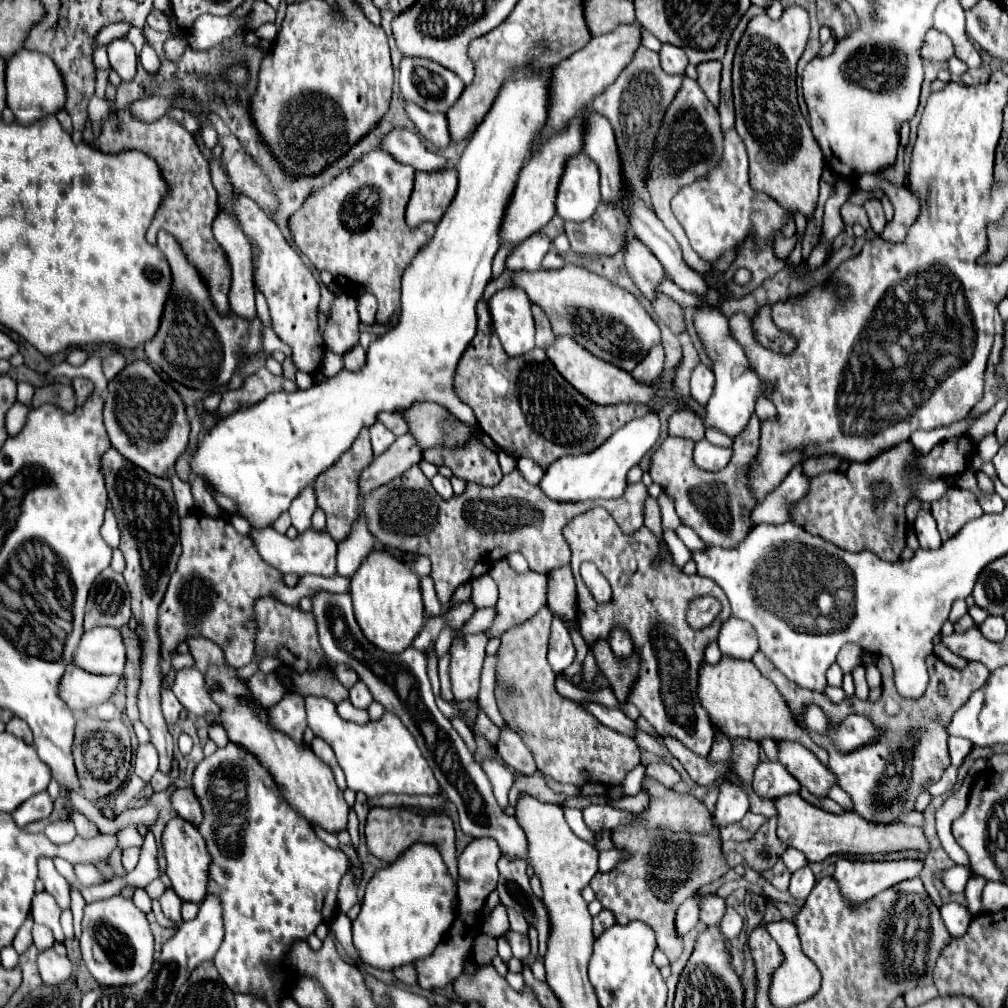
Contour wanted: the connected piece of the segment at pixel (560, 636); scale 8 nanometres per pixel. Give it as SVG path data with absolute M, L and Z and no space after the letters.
M557 616L553 618L551 624L547 660L555 674L561 674L563 670L567 670L567 666L571 666L571 662L575 660L575 646L573 646L571 634L563 624L563 620L557 620Z

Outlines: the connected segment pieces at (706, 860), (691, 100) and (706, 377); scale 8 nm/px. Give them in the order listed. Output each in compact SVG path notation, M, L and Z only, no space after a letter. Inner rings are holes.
M643 782L651 794L651 804L641 812L641 820L633 826L613 830L615 848L633 852L629 862L619 864L611 872L597 872L589 886L603 908L617 916L617 922L643 920L657 932L657 944L673 964L683 952L683 938L677 934L677 908L697 892L703 884L721 878L729 866L725 864L719 834L711 824L711 812L693 794L677 794L657 782Z
M685 78L683 86L679 88L673 104L669 106L669 112L665 114L665 124L661 124L661 132L657 134L657 148L653 150L653 160L649 162L649 192L653 192L653 204L657 218L665 224L665 228L677 238L685 262L697 270L697 272L709 272L713 266L705 264L689 246L689 240L681 240L681 232L677 232L677 220L669 208L671 198L677 194L679 188L685 184L691 184L697 180L697 176L703 176L703 172L709 172L709 166L713 166L721 158L721 128L719 128L719 116L717 108L707 100L705 92L701 90L699 82L693 78Z
M705 364L695 366L695 370L691 374L691 398L697 404L701 404L701 406L707 404L709 396L713 394L713 380L715 380L715 376Z

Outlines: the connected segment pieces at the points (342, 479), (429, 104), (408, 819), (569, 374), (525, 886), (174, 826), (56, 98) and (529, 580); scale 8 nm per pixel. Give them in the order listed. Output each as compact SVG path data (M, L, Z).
M363 428L361 434L357 436L357 440L351 444L349 450L345 450L341 454L341 458L329 466L325 472L321 472L315 482L315 496L317 496L317 508L321 508L327 516L327 532L331 534L331 538L335 538L337 542L343 540L345 532L349 532L353 520L359 516L359 498L357 498L357 476L359 472L373 460L373 452L371 452L371 444L369 444L369 430Z
M403 58L399 86L405 100L427 112L447 112L465 84L447 68L425 58Z
M373 808L367 816L365 826L367 846L373 856L379 860L385 860L387 864L395 862L405 850L409 850L413 844L433 844L439 848L443 862L449 870L449 876L457 882L457 856L455 856L455 830L453 822L447 814L413 814L403 808Z
M571 336L555 338L555 342L545 348L545 352L547 352L549 360L553 362L553 366L561 372L561 376L565 376L565 380L569 380L569 384L573 384L585 396L589 396L589 400L593 400L595 404L619 404L619 402L649 404L655 398L657 382L641 384L641 382L633 380L633 376L629 372L593 356L591 352L581 348L581 344L577 344Z
M501 856L499 860L499 898L507 908L517 910L525 920L539 932L539 954L543 956L547 952L547 940L551 932L551 920L549 912L543 900L535 898L529 874L527 874L527 862L523 860L505 860Z
M179 816L169 820L163 834L161 834L161 846L167 858L167 876L171 880L173 890L181 900L191 900L191 902L201 902L205 898L205 886L207 886L207 876L209 876L209 854L205 848L205 840L199 834L199 830L181 820Z
M21 48L7 60L5 68L5 86L7 86L7 108L15 114L19 124L31 124L45 114L55 114L65 104L65 88L61 84L61 74L53 60L41 52Z
M507 560L497 562L491 572L493 580L499 586L499 602L497 602L497 616L489 628L489 636L501 636L505 630L509 630L515 624L521 624L525 620L529 620L529 616L533 616L541 606L547 604L547 590L549 590L549 576L547 574L539 574L539 572L527 572L527 574L515 574Z

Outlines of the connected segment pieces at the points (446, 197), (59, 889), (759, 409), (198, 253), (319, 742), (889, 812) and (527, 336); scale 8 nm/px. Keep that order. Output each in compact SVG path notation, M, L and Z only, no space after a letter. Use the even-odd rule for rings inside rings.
M443 168L437 172L417 172L415 188L411 200L407 204L407 224L411 228L423 222L441 220L445 208L449 208L453 200L453 192L457 190L457 170Z
M39 858L37 860L37 868L39 868L39 880L43 882L45 890L55 896L55 900L59 902L61 908L69 908L69 884L67 880L55 870L53 860L51 858Z
M759 398L759 400L757 400L757 406L755 406L755 412L757 412L757 416L759 416L761 420L773 418L773 416L775 416L775 406L773 406L767 398Z
M115 110L111 112L111 116L103 122L103 130L101 130L101 136L99 136L99 150L101 152L121 152L121 150L141 150L145 152L147 156L151 156L153 160L157 160L163 176L169 180L169 186L171 186L171 194L169 194L169 200L165 200L163 208L159 208L153 224L151 224L151 238L153 240L153 232L159 232L159 230L165 230L169 232L171 236L175 236L175 240L181 244L183 248L183 254L185 258L189 260L189 264L199 272L199 276L203 278L209 294L211 294L211 300L213 300L213 306L217 308L219 314L229 314L231 312L231 306L229 306L229 290L231 290L231 264L229 264L229 258L225 254L225 250L217 244L213 232L211 232L211 224L219 212L219 196L217 196L217 190L211 182L211 170L209 170L209 162L207 158L201 154L199 150L199 144L195 140L195 136L191 132L187 132L177 120L169 118L169 116L163 116L159 118L157 122L139 122L135 120L127 110Z
M316 736L310 743L310 748L321 760L331 767L333 774L335 774L335 780L337 780L337 784L339 784L339 788L341 788L341 790L347 790L345 776L343 776L343 772L341 772L341 768L339 768L339 764L336 761L331 746L329 746L323 739Z
M757 652L753 656L753 664L761 670L761 674L765 678L769 678L777 686L777 690L785 698L791 714L795 716L795 722L799 724L799 728L807 730L803 710L807 706L815 704L821 710L825 710L825 714L829 716L827 718L829 722L841 722L849 714L859 714L859 716L869 718L873 722L873 726L877 730L881 730L879 738L863 744L861 748L857 748L849 754L841 754L829 736L809 732L811 740L829 752L829 768L833 768L833 772L837 772L837 784L845 792L849 792L849 796L853 798L853 804L855 804L853 810L857 810L857 814L861 814L873 822L895 822L899 812L913 810L913 802L915 802L917 794L923 792L925 784L939 780L943 770L951 764L949 746L947 746L949 734L947 734L945 726L949 724L953 712L957 708L961 708L961 704L965 704L965 700L969 700L969 696L977 688L981 688L989 678L989 670L983 664L969 662L967 668L957 670L957 668L951 668L949 664L945 664L943 660L939 660L937 656L928 656L926 665L931 680L929 680L927 692L919 700L907 700L895 690L893 666L889 664L889 658L881 656L879 658L879 668L883 672L881 698L877 702L863 702L863 700L857 700L857 696L851 696L841 704L833 704L825 694L797 688L797 684L793 684L791 680L781 676L781 672L777 672L777 668L773 668L771 660L765 654ZM939 684L945 686L945 696L939 694Z
M505 286L489 298L489 314L495 334L509 356L521 356L535 346L535 322L531 302L523 288Z

